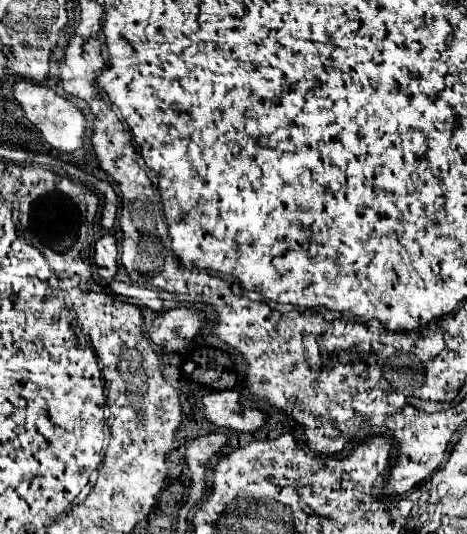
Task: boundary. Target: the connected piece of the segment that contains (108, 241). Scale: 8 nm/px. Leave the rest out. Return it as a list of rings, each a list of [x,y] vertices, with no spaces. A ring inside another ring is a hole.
[[[105,234],[95,242],[93,262],[97,266],[97,274],[103,280],[113,280],[117,274],[117,240],[113,234]]]

